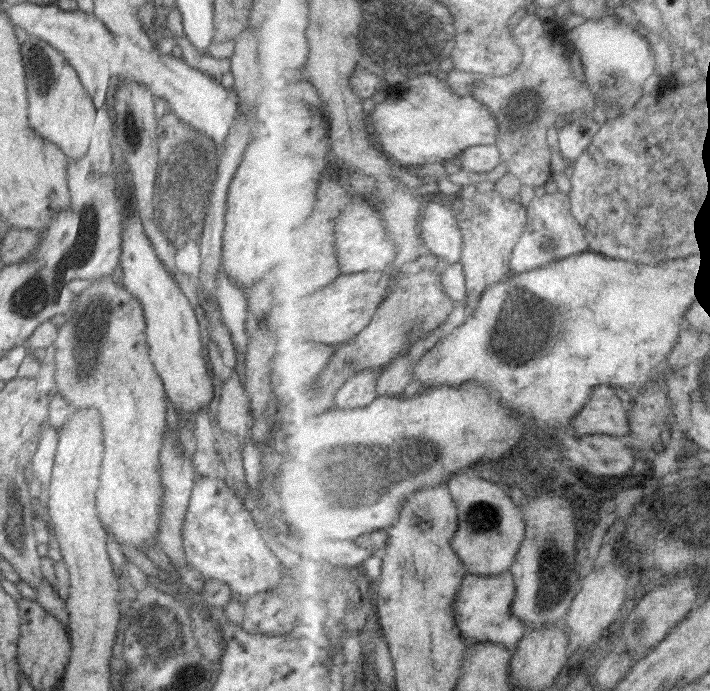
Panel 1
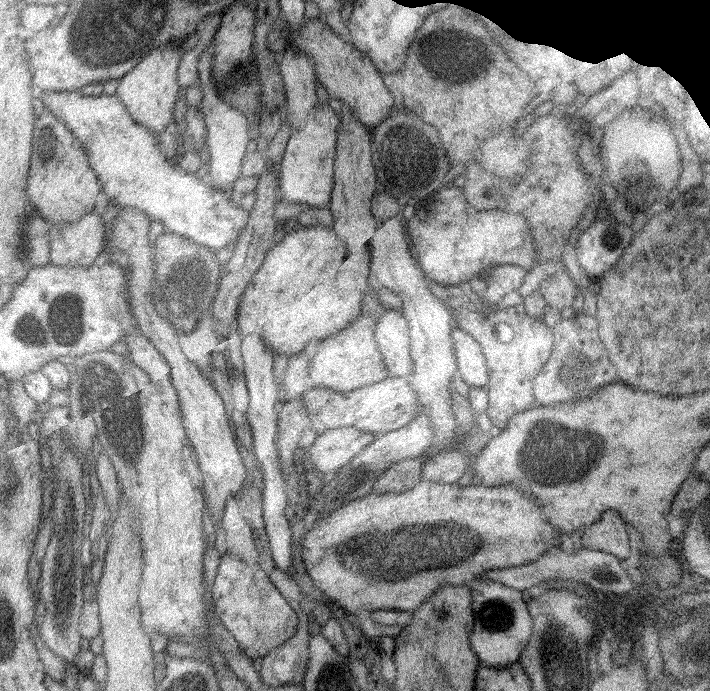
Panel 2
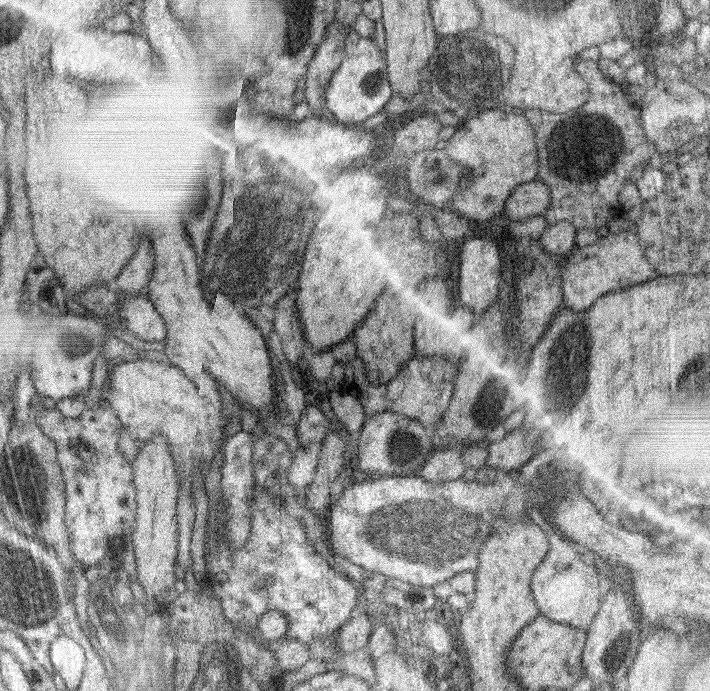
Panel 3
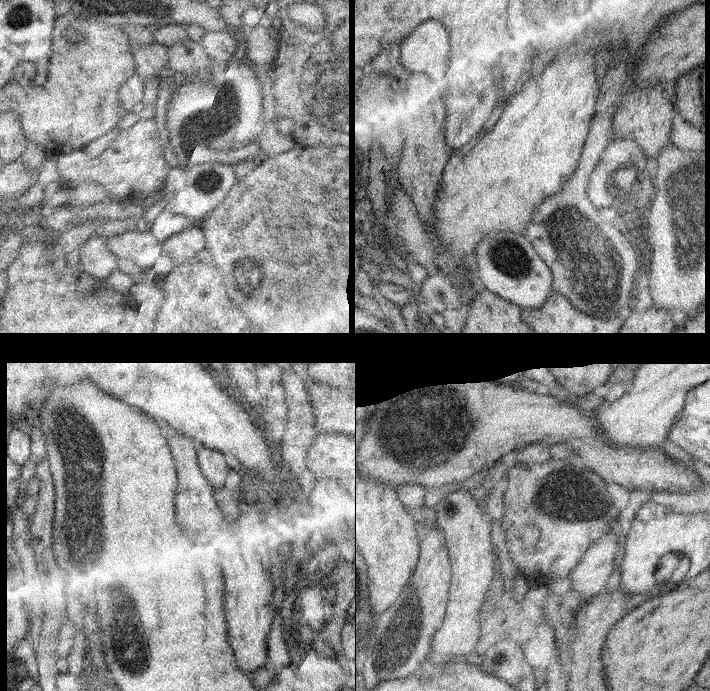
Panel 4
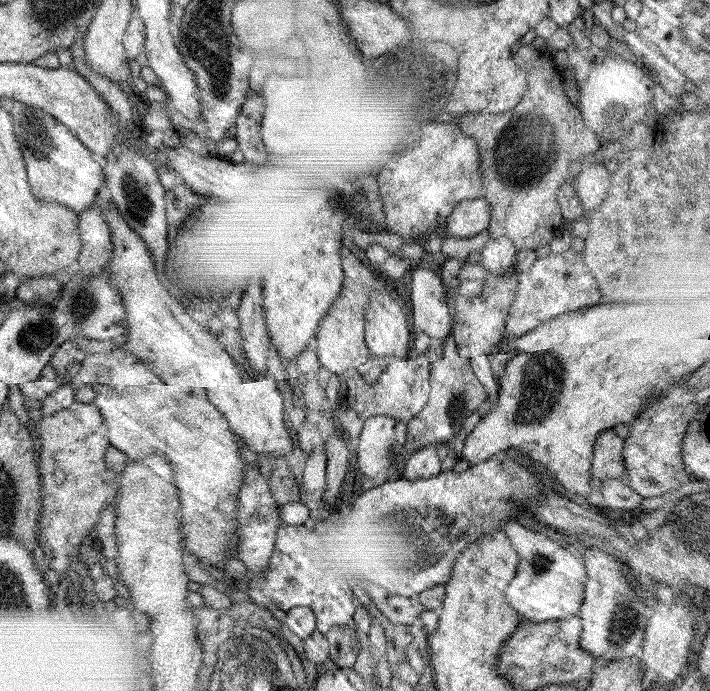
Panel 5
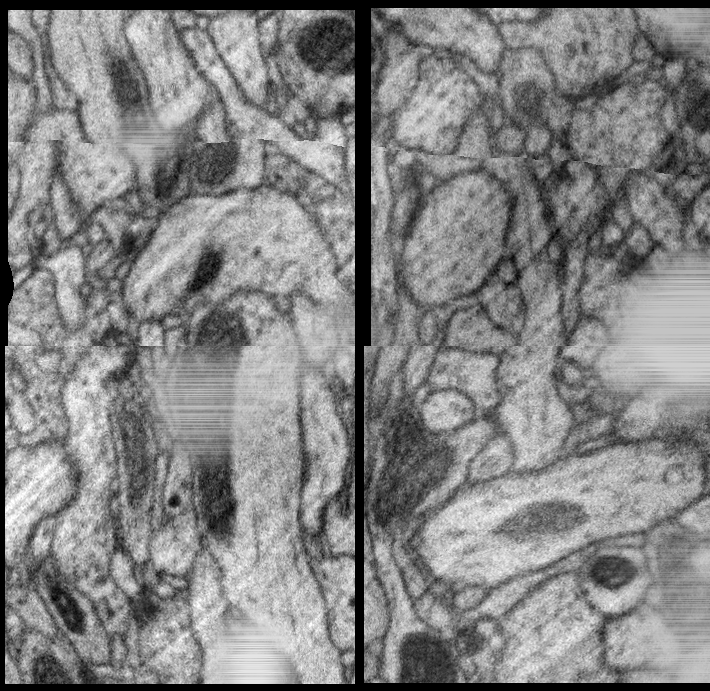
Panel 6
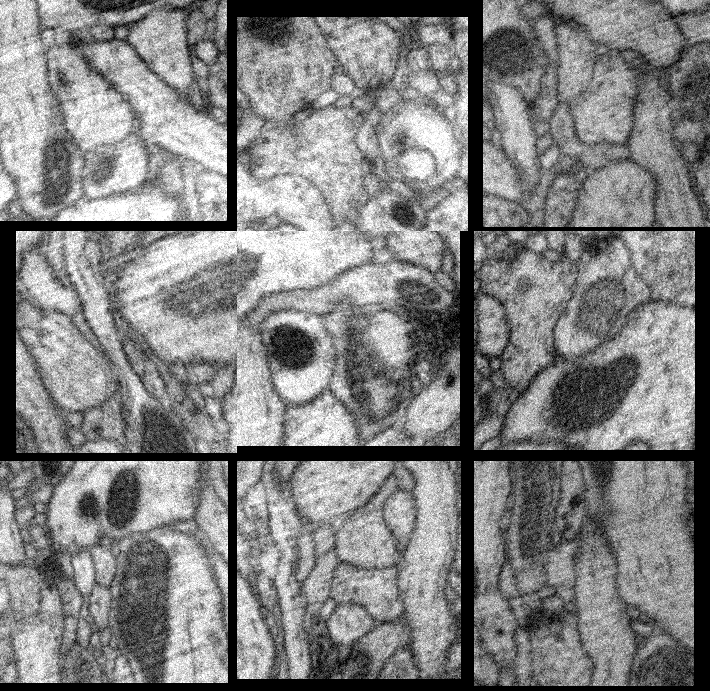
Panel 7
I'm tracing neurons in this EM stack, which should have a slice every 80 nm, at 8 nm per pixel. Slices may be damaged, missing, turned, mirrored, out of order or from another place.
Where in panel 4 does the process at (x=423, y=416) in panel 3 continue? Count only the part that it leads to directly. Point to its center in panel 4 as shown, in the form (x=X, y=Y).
(x=338, y=457)

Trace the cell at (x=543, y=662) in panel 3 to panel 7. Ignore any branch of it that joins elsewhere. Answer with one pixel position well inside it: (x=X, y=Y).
(x=323, y=432)

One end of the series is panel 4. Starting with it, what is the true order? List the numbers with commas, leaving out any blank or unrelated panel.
4, 6, 7, 2, 1, 5, 3

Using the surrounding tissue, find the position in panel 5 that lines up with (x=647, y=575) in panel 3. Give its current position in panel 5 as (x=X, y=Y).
(x=629, y=559)

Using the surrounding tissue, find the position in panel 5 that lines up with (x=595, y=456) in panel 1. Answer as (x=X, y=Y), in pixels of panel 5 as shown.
(x=613, y=494)

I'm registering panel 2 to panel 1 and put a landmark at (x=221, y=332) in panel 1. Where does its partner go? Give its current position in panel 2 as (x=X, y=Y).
(x=248, y=410)

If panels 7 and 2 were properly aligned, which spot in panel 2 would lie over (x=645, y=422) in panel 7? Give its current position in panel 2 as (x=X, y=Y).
(x=620, y=492)

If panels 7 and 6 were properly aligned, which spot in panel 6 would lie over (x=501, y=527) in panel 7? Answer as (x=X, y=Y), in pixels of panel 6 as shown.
(x=109, y=503)

